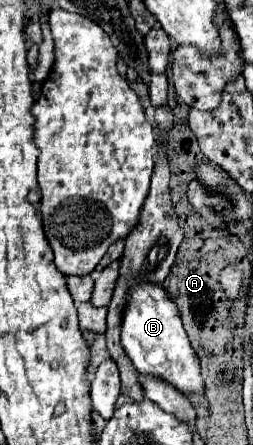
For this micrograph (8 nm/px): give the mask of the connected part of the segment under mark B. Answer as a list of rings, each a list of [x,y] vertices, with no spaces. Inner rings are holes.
[[[143,283],[135,287],[131,293],[133,295],[129,295],[129,301],[123,313],[121,345],[125,347],[125,353],[129,355],[137,371],[153,377],[161,377],[165,383],[177,387],[177,391],[181,391],[187,397],[193,397],[193,395],[203,397],[205,385],[201,375],[201,363],[195,349],[189,343],[189,337],[183,329],[175,303],[167,297],[161,285]]]

